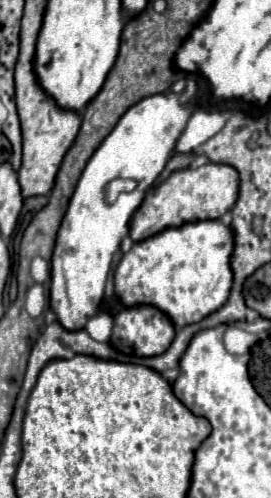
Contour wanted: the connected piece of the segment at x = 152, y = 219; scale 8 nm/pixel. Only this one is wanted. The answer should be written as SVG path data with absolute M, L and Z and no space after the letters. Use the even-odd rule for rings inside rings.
M205 163L197 169L175 171L167 181L147 191L143 205L133 215L129 237L139 243L169 227L181 227L193 221L213 221L221 219L237 201L237 171L229 165Z

